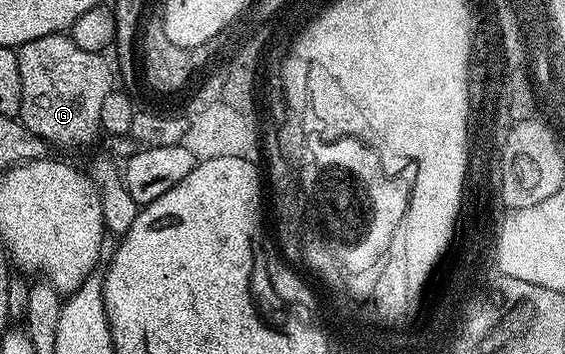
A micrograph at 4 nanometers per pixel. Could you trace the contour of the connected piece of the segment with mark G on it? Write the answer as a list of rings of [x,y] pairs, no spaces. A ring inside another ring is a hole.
[[[66,33],[36,37],[23,43],[17,52],[22,86],[21,123],[46,144],[55,143],[58,147],[82,147],[100,135],[100,108],[116,83],[111,64],[106,64],[107,56],[80,49]]]

